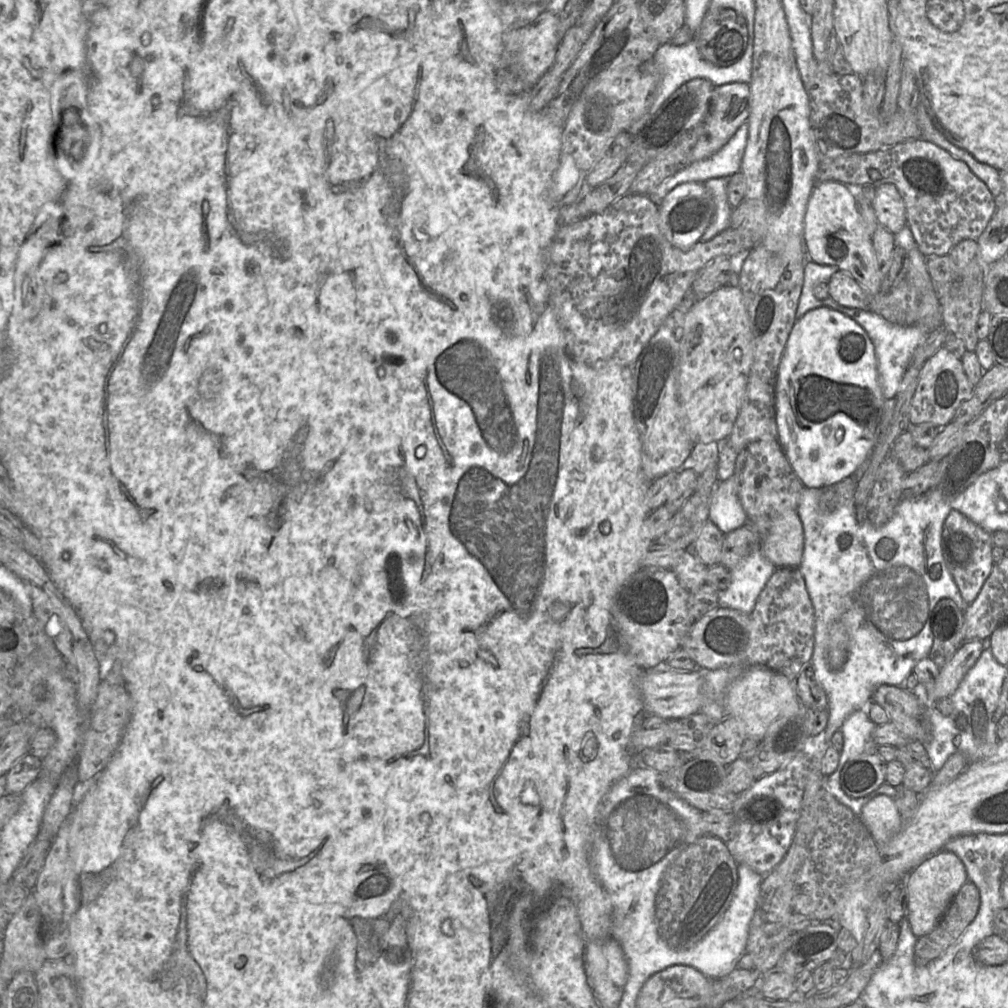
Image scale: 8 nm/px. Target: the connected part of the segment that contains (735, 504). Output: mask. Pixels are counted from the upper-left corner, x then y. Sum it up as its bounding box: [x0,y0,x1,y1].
[709,474,748,534]

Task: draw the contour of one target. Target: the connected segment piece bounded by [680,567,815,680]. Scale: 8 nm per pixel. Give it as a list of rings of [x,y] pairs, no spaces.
[[[780,567],[775,570],[766,583],[751,613],[717,607],[694,621],[682,639],[680,648],[690,654],[698,668],[708,670],[739,668],[742,672],[748,667],[762,666],[779,672],[790,680],[795,680],[799,672],[807,664],[810,664],[814,648],[814,636],[814,608],[804,578],[796,567]]]

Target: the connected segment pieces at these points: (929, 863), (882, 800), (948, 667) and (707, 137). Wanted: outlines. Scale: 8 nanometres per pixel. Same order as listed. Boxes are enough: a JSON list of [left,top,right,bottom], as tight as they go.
[[904,850,968,938],[860,794,904,846],[927,639,983,701],[685,82,750,164]]

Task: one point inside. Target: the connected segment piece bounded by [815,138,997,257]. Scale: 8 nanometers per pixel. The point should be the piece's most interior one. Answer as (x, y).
(945, 202)

